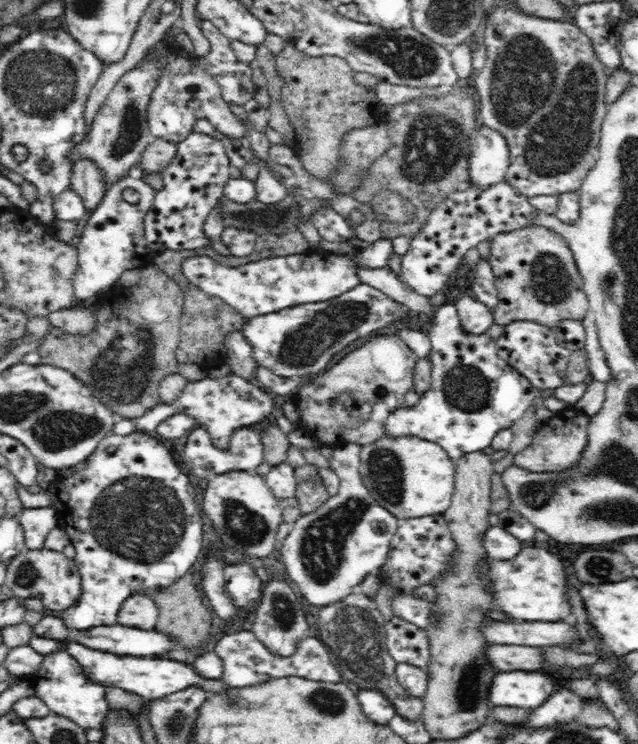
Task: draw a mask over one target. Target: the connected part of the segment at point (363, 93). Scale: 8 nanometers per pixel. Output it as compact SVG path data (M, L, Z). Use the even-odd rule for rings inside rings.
M285 46L278 54L276 54L276 70L278 74L282 76L282 82L284 81L283 87L281 88L281 104L284 107L284 111L288 118L290 119L292 126L294 126L295 136L297 138L297 146L302 146L302 152L299 150L296 152L298 158L302 161L302 167L306 169L310 175L313 175L318 180L321 178L326 178L329 176L330 169L333 168L333 164L336 164L336 158L340 152L340 141L344 138L344 134L349 131L349 129L354 128L364 128L366 126L372 126L383 122L383 106L380 104L379 99L375 95L374 89L368 88L364 85L358 84L354 81L354 74L356 71L343 59L340 57L311 57L294 47Z

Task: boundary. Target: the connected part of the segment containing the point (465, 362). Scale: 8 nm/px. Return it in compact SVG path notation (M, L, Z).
M436 303L433 316L423 326L431 342L430 359L432 363L431 386L420 395L414 406L397 408L388 416L384 433L395 436L418 436L424 440L435 441L442 449L447 450L448 457L456 461L460 457L491 446L492 439L501 430L519 419L533 405L535 396L541 392L533 387L531 381L512 368L499 355L496 339L487 333L470 333L462 327L459 310L454 305Z

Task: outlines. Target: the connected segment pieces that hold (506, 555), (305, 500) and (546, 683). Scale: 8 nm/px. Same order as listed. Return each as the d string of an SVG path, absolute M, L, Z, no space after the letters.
M490 526L479 538L487 556L496 560L512 560L522 548L521 540L498 526Z
M304 464L294 470L297 480L297 493L294 497L299 501L298 510L308 514L320 508L330 498L329 492L319 475L319 467L314 464Z
M513 671L494 674L488 689L488 704L492 709L542 706L556 690L553 681L542 671Z

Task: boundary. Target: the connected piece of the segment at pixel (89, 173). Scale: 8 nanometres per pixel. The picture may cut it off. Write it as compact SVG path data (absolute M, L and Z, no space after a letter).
M84 158L73 164L69 188L82 198L86 210L92 211L101 204L108 187L96 163Z

